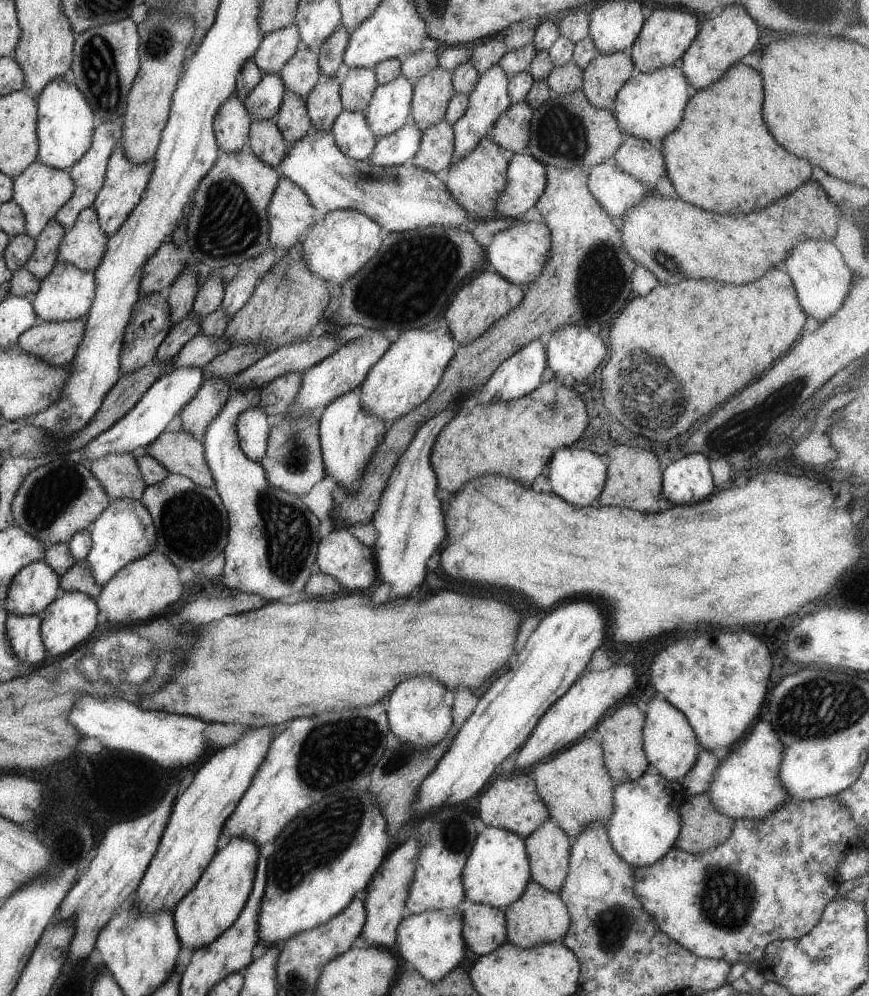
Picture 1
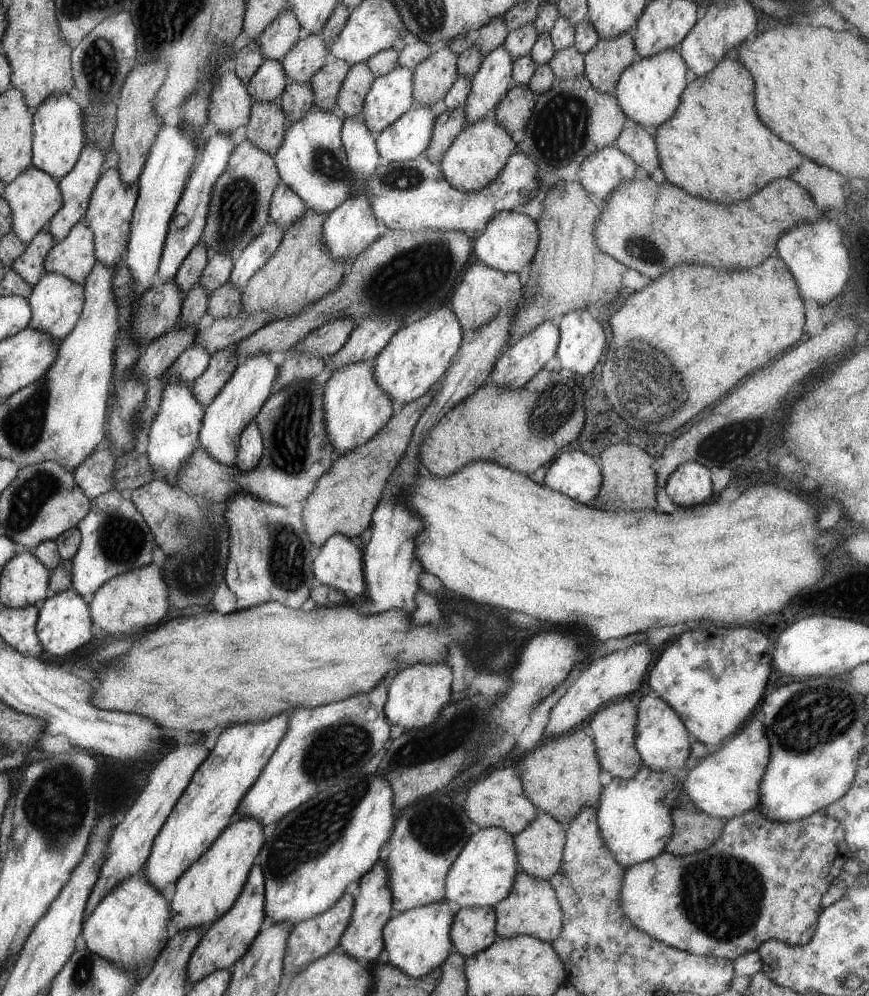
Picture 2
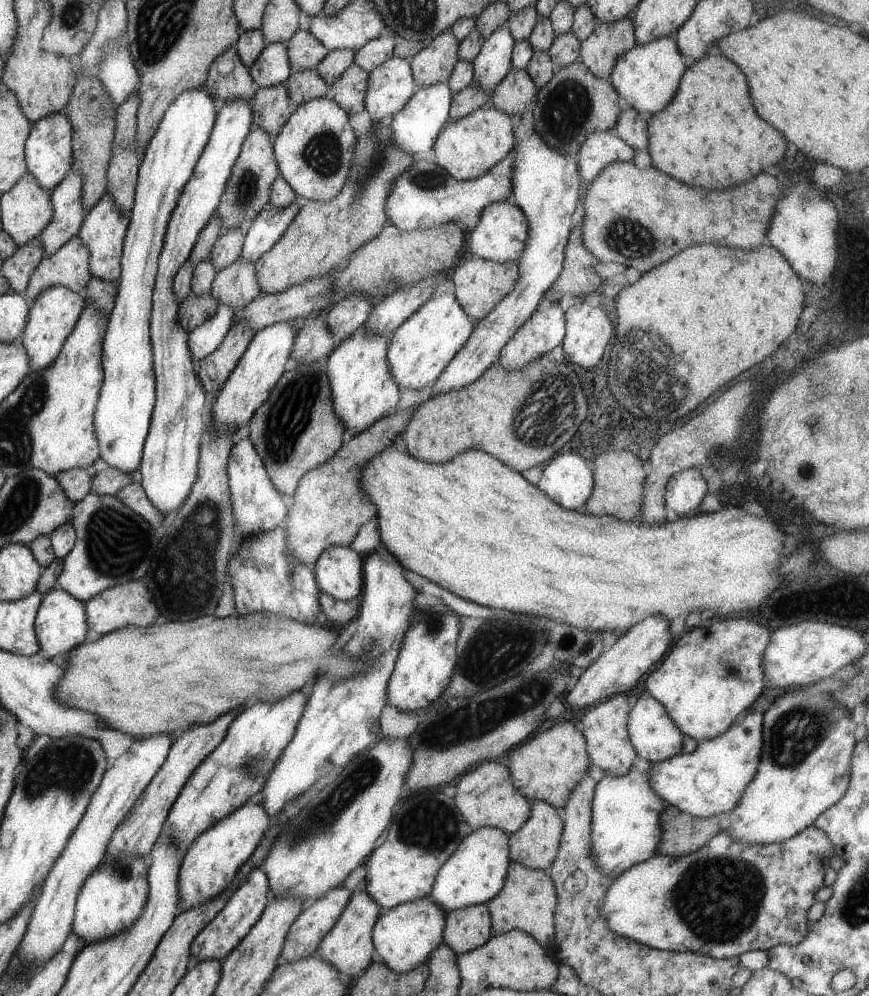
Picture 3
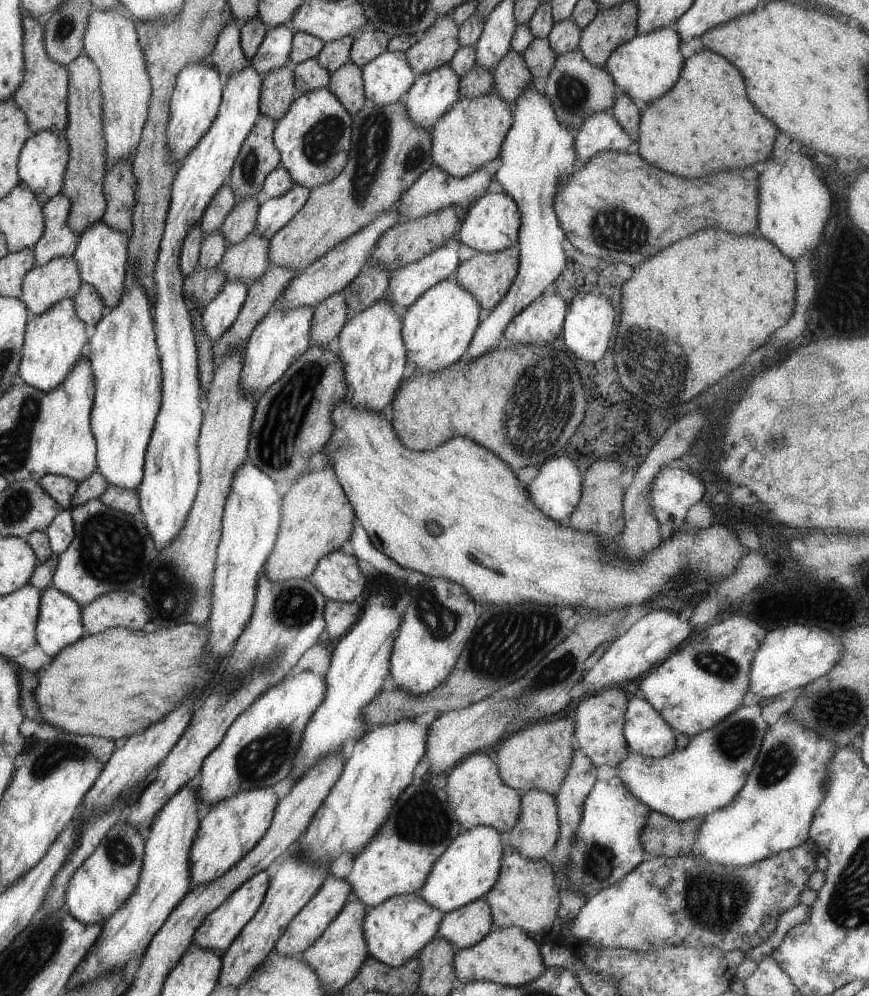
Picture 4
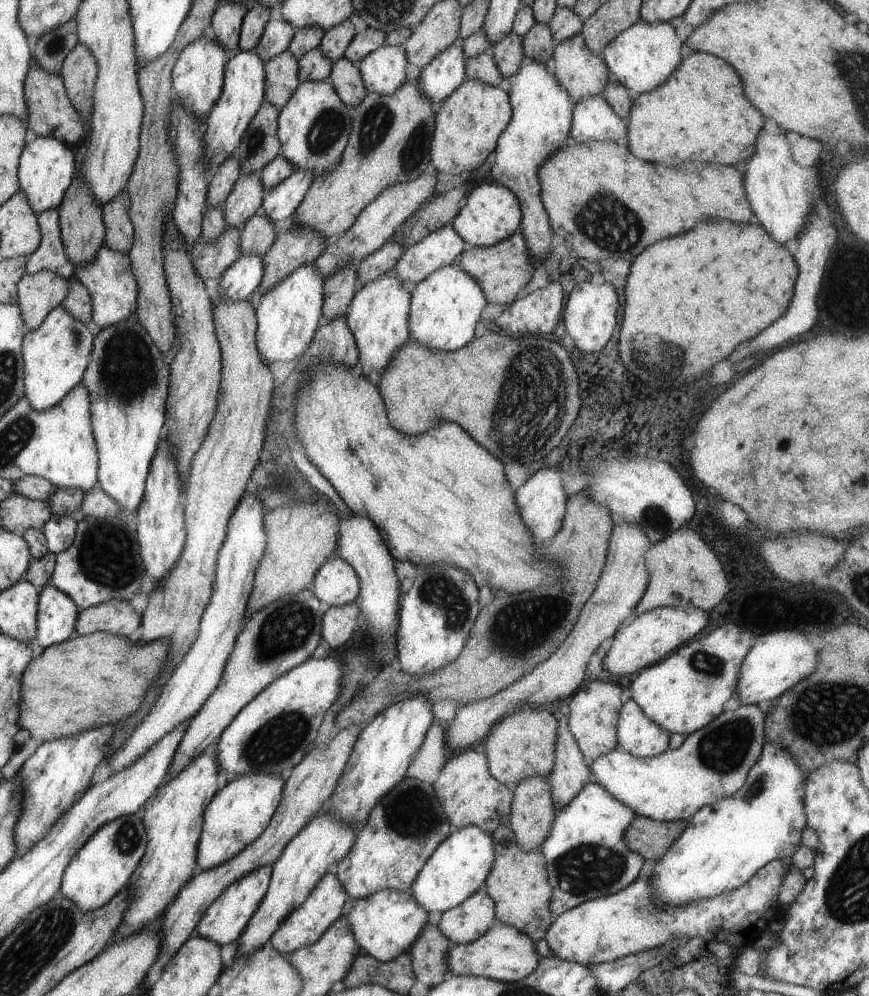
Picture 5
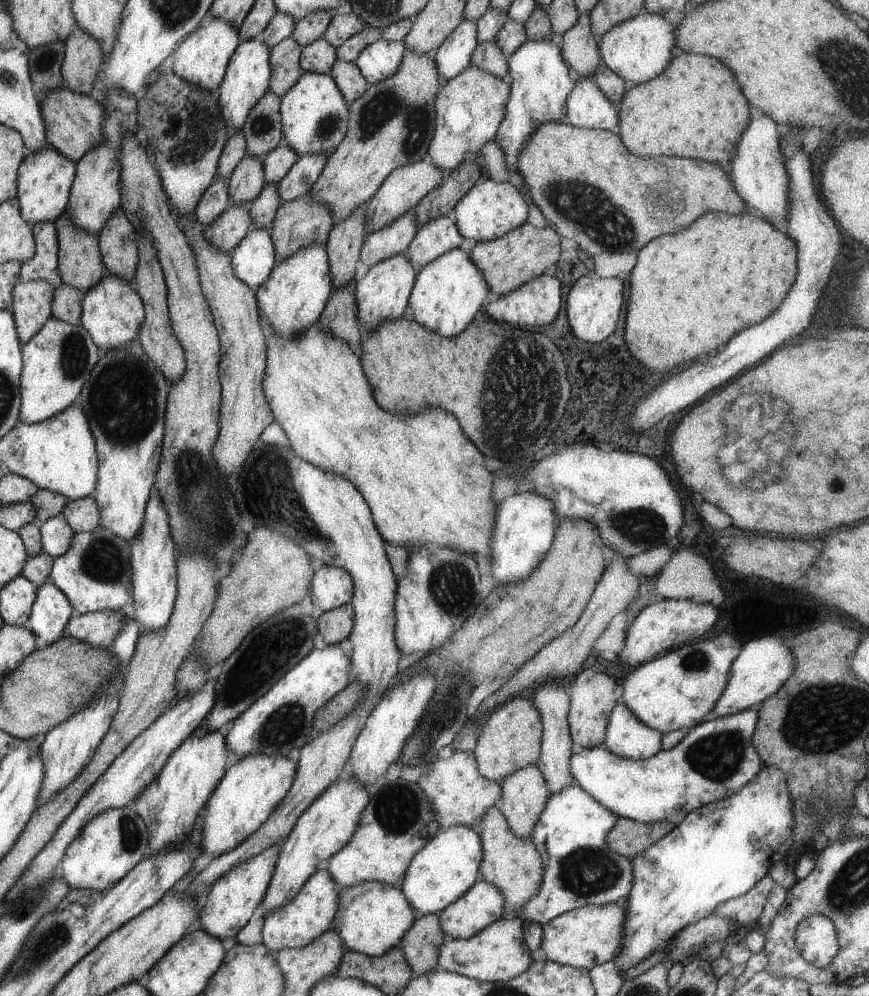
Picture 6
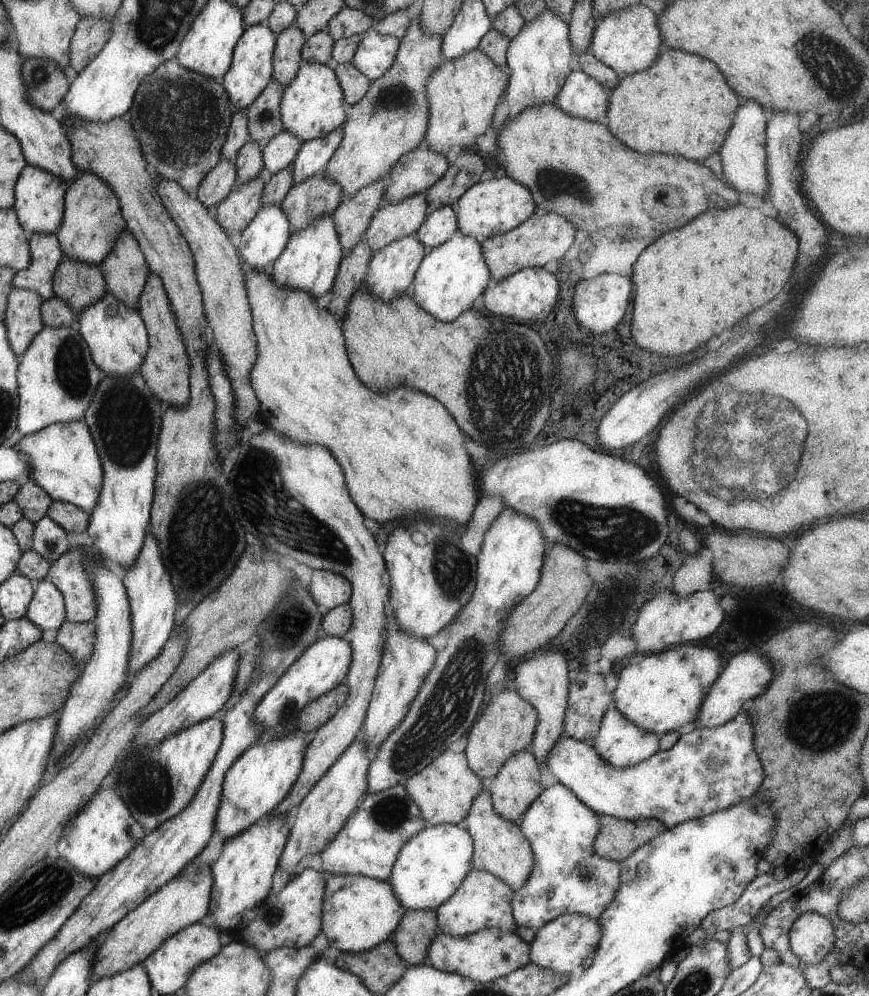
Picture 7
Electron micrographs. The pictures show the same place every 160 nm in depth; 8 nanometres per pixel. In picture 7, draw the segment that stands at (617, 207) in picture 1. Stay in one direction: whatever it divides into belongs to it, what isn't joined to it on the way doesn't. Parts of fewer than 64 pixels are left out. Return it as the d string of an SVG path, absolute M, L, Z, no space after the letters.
M571 71L555 102L569 115L598 123L605 122L609 95L608 90L584 71Z

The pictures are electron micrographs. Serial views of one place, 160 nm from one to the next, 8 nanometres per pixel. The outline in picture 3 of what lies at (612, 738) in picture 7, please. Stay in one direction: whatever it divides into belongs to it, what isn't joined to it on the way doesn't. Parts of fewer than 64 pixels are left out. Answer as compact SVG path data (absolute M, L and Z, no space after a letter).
M648 695L638 698L638 702L630 710L627 721L627 732L630 743L636 750L637 757L648 763L669 760L682 753L684 735L676 728L676 724L672 722L672 718L664 710L664 706L658 700Z

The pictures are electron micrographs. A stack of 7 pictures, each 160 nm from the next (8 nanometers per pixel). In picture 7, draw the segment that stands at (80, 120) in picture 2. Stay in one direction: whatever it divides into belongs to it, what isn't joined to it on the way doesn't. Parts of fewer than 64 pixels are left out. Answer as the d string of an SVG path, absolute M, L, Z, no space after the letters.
M27 165L15 184L14 209L19 223L28 232L50 234L63 222L66 213L66 192L70 186L63 178L36 165Z

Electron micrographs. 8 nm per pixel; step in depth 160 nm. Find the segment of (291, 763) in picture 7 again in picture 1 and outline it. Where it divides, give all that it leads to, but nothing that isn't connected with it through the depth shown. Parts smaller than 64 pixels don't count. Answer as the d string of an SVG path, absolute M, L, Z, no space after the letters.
M246 837L231 838L228 846L216 851L199 882L173 910L184 948L195 951L211 945L239 918L254 888L258 855L258 845Z

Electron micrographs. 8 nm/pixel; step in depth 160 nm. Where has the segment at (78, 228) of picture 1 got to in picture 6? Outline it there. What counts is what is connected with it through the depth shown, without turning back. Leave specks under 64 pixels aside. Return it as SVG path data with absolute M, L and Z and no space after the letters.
M20 280L14 288L14 306L11 312L14 314L15 323L21 341L28 342L33 336L39 334L44 323L54 316L55 285L45 280L24 281Z

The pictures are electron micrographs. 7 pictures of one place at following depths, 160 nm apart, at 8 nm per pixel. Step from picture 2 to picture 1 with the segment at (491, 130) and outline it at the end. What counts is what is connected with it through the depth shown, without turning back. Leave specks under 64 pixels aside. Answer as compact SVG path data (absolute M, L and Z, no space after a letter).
M488 136L483 138L468 156L461 157L459 161L452 163L448 172L446 186L451 198L454 198L471 217L486 223L498 219L509 222L508 217L495 213L497 198L507 185L507 168L510 162L507 156L504 156L504 152L505 150Z

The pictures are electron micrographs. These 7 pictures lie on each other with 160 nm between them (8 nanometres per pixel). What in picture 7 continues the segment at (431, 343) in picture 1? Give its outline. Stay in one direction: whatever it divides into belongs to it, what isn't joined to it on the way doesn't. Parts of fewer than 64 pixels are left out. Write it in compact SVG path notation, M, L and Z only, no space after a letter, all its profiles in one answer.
M458 230L450 240L428 251L424 256L412 281L410 296L430 316L443 323L452 322L472 308L476 298L488 288L490 275L481 243Z

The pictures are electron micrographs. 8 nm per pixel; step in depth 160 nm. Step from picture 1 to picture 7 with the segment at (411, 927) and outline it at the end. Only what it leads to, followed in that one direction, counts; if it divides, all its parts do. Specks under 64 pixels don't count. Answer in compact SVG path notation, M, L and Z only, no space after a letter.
M333 875L325 884L321 932L326 934L329 946L338 948L342 953L369 951L381 942L391 940L391 936L395 928L398 928L405 912L406 909L396 898L388 881L362 875Z

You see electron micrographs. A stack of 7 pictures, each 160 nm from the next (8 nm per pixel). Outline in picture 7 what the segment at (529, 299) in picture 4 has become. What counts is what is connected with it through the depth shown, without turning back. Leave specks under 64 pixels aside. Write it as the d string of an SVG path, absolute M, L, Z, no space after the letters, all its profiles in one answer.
M548 10L541 12L541 15L532 22L525 22L521 31L512 40L500 31L490 29L481 38L477 49L500 68L509 66L512 70L504 97L508 105L508 121L534 105L556 104L555 100L571 72L570 58L574 53L569 37L569 23Z

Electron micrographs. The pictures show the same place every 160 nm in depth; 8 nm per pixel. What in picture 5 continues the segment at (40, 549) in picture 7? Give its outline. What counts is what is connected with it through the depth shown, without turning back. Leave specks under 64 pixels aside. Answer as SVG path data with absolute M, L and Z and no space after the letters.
M53 514L42 528L46 546L50 553L64 552L75 539L77 516L58 516Z

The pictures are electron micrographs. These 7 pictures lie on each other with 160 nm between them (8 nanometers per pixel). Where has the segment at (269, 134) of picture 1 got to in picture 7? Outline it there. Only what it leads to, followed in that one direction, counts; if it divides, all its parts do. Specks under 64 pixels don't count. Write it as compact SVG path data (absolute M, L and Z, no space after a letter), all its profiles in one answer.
M295 24L280 33L275 48L275 80L283 88L294 80L298 72L305 40L303 30L300 30Z

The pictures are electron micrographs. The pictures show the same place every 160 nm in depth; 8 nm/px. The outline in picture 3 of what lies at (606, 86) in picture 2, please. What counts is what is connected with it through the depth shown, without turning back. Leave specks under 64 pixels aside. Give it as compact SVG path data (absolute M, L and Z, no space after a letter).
M632 17L602 22L581 42L579 61L596 78L609 80L617 61L637 46Z

